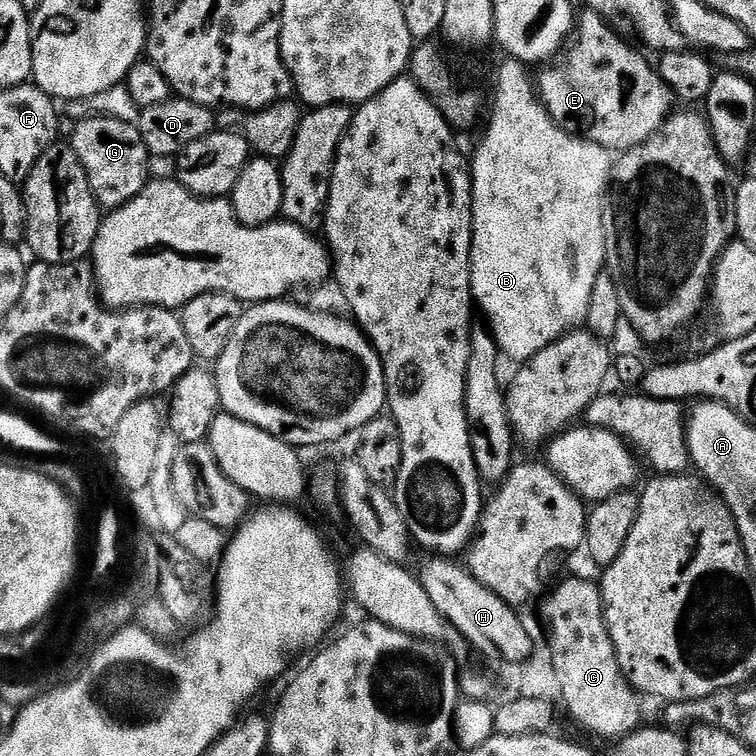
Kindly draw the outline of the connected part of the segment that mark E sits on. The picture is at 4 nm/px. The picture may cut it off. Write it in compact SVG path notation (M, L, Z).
M581 11L570 43L558 58L539 69L540 77L535 77L534 87L552 121L565 132L573 133L581 140L591 140L607 148L609 153L623 154L646 142L668 121L674 111L674 97L659 71L648 65L645 53L639 47L631 48L608 24L611 23L598 12Z

